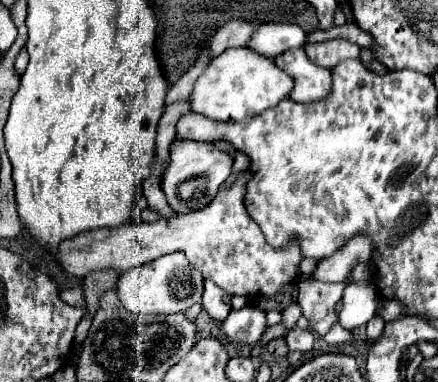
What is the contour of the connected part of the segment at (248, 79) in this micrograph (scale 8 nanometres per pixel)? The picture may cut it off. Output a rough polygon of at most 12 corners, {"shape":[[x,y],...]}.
{"shape":[[250,47],[214,57],[190,93],[214,121],[244,121],[292,91]]}

